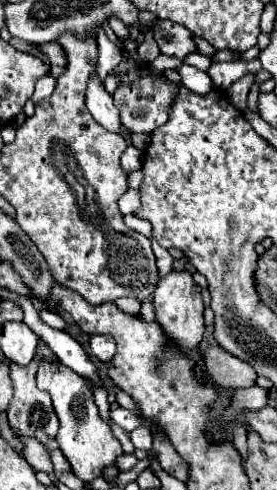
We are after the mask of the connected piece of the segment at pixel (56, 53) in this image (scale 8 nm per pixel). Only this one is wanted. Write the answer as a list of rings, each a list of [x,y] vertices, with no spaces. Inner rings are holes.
[[[50,41],[50,43],[44,43],[44,45],[38,45],[38,49],[48,57],[48,63],[50,63],[50,75],[58,77],[58,75],[62,73],[62,67],[64,67],[62,47],[58,47],[56,41]]]

